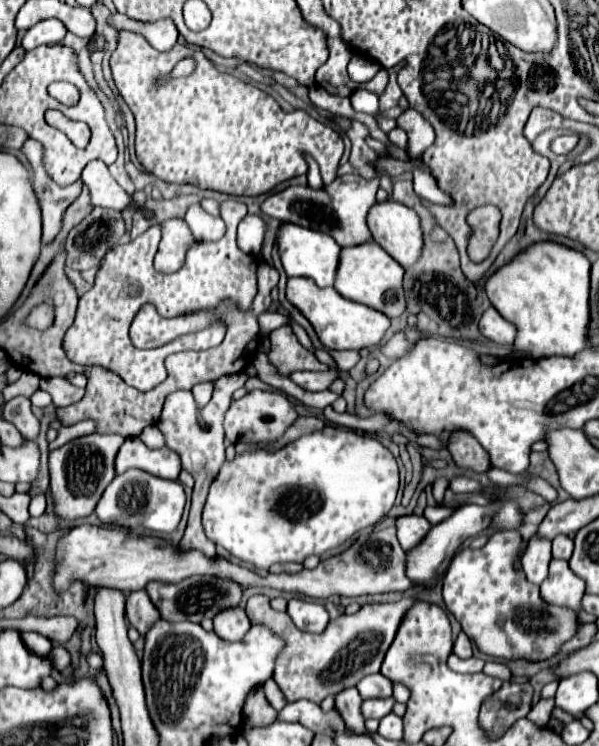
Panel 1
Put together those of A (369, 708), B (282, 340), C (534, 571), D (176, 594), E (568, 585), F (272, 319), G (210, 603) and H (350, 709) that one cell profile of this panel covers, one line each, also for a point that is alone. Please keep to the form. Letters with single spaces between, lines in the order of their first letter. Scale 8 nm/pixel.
A
B
C
D G
E
F
H

